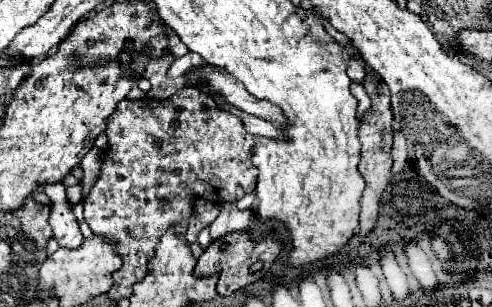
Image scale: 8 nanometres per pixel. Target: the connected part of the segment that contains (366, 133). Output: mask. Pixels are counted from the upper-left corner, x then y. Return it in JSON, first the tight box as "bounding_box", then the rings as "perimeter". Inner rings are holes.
{"bounding_box":[358,77,392,235],"perimeter":[[[364,77],[364,89],[366,93],[370,95],[372,99],[372,107],[368,109],[368,113],[358,119],[358,139],[360,139],[360,145],[362,145],[362,151],[360,151],[360,173],[366,181],[366,189],[364,189],[364,195],[360,199],[360,207],[362,207],[362,213],[360,213],[360,235],[366,235],[376,219],[378,219],[378,209],[380,209],[380,195],[384,193],[388,181],[392,179],[392,159],[390,159],[390,151],[392,151],[392,109],[390,109],[390,93],[388,93],[388,87],[384,81],[376,81],[376,77]]]}

